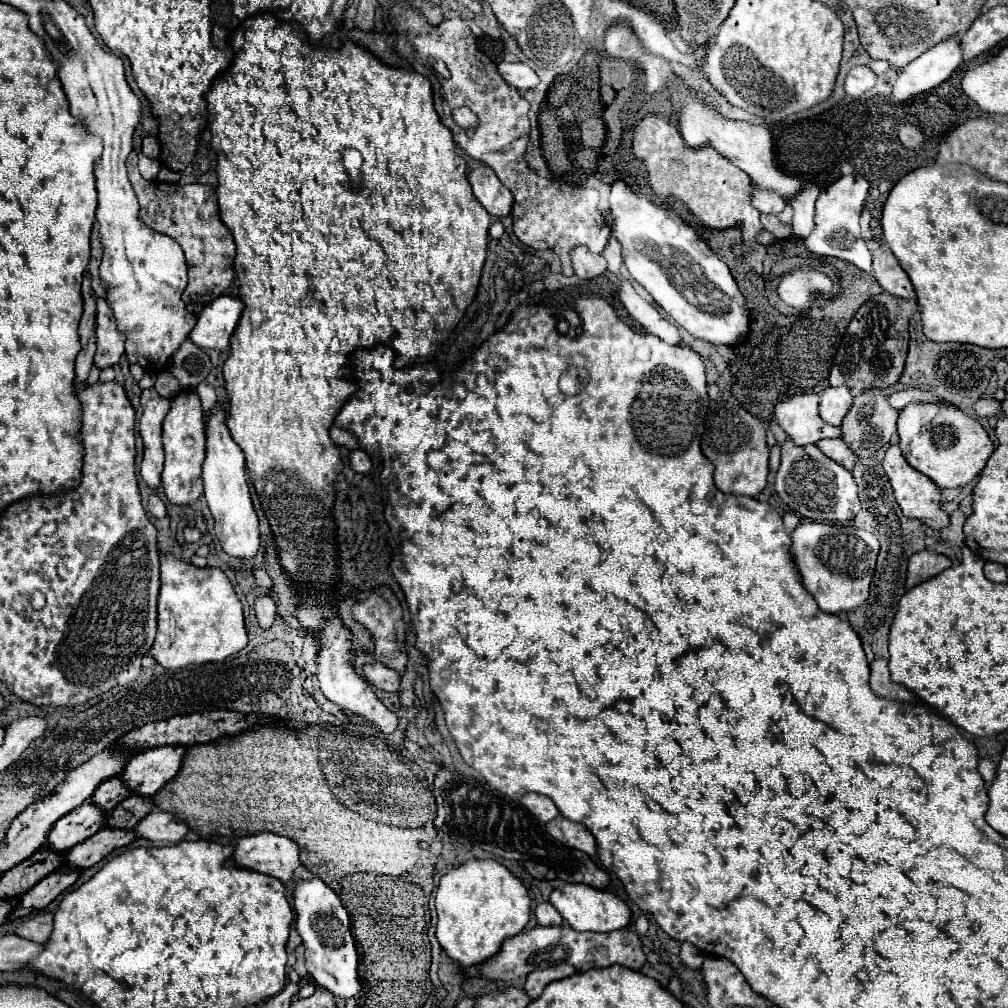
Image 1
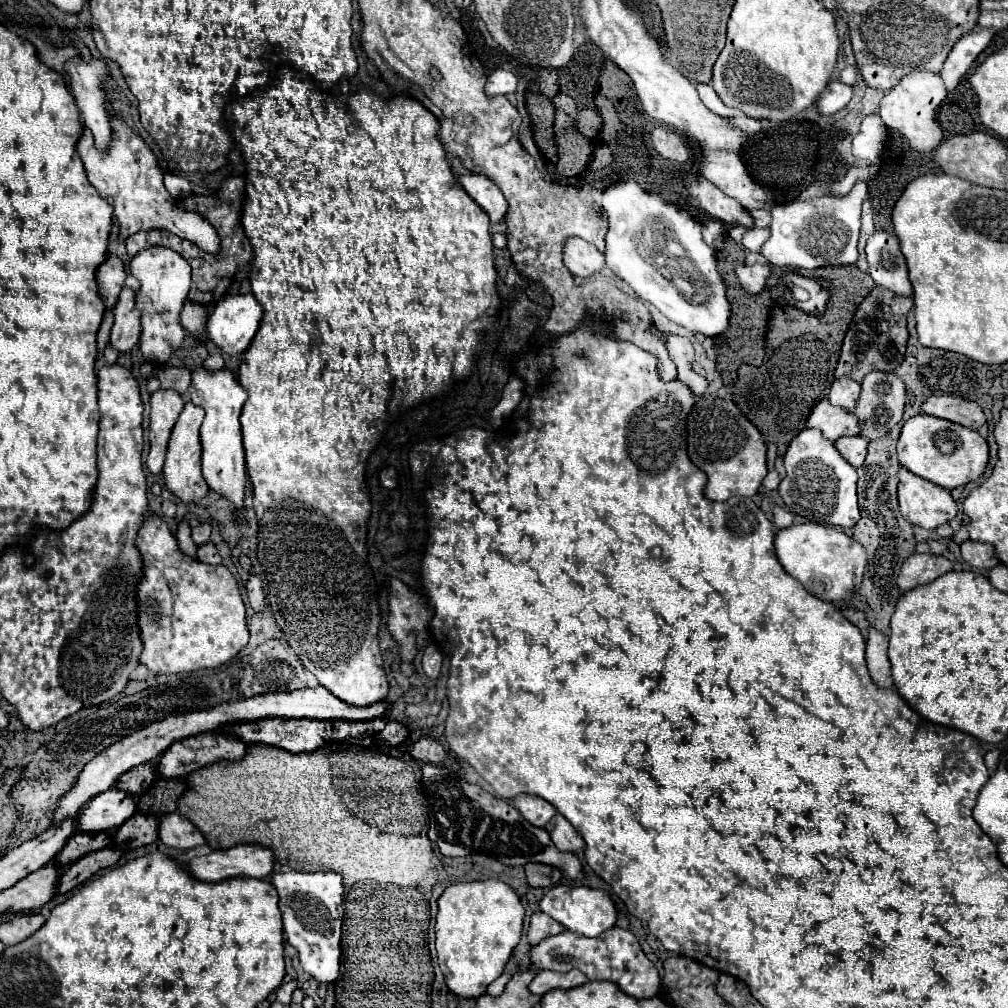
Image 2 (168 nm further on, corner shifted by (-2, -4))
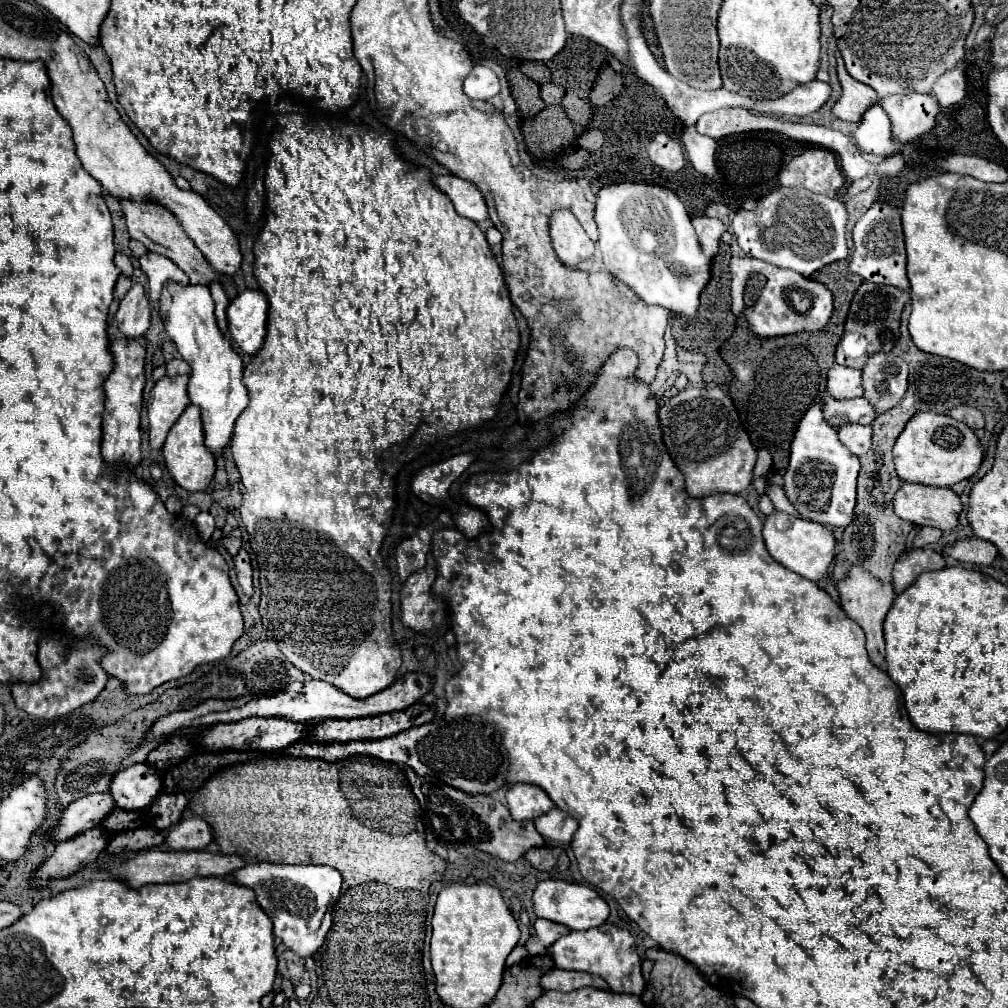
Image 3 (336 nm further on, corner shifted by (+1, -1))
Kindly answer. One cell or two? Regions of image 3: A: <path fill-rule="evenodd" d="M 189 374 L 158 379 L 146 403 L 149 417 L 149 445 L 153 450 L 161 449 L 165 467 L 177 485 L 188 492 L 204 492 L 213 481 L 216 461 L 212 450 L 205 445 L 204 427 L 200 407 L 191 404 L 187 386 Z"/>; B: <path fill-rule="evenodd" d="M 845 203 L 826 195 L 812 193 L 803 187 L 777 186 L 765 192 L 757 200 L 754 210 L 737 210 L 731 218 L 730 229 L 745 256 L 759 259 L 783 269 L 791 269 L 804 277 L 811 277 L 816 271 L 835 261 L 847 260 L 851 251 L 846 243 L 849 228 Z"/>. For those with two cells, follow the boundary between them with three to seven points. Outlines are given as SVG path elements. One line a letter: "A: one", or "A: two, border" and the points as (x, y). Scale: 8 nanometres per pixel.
A: two, border (191, 404), (171, 425), (161, 448)
B: one

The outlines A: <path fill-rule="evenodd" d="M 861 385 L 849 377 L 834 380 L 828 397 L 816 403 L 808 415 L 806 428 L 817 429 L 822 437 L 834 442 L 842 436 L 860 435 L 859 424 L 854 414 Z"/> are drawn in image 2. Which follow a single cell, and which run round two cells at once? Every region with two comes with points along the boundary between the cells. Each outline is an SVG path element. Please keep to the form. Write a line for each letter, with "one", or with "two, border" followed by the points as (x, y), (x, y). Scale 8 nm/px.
A: two, border (828, 397), (828, 400), (833, 405), (843, 407), (852, 412)

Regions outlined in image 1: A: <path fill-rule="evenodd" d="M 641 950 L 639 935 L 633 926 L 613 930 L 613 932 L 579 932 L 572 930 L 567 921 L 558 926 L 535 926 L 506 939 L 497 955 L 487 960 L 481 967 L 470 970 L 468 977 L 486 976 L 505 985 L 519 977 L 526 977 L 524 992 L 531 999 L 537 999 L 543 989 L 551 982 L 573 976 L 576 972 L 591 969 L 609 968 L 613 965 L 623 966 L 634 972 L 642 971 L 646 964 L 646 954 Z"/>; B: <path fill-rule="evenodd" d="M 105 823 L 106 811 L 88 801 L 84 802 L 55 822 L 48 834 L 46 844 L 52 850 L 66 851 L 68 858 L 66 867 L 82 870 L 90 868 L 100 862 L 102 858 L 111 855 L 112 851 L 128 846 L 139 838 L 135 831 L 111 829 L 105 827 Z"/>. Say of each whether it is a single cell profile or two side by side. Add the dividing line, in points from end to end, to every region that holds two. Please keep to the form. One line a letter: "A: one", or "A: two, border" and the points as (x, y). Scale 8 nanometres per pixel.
A: two, border (577, 971), (569, 963), (561, 962), (557, 965), (534, 969), (525, 976)
B: two, border (104, 827), (85, 839), (66, 851)

